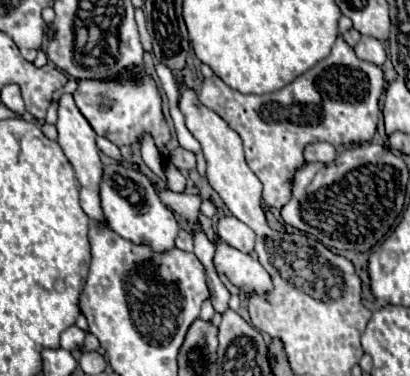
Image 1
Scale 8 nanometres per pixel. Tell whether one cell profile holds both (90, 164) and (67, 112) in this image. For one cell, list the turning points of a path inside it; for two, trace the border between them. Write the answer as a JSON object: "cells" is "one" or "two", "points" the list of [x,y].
{"cells":"one","points":[[82,138]]}

